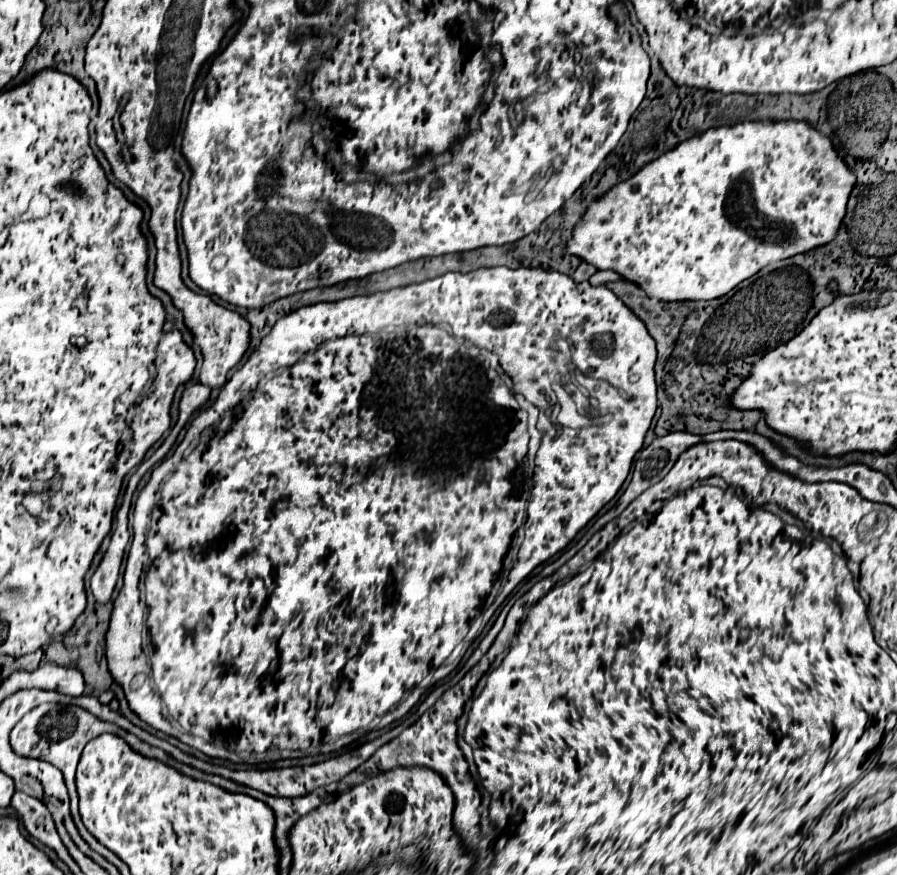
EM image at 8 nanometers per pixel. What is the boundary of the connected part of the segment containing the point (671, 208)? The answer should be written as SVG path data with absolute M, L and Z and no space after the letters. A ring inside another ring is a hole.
M744 122L738 126L722 126L712 128L700 136L694 136L690 140L684 140L674 150L662 154L658 160L646 164L642 170L638 170L630 180L620 182L614 186L606 196L602 196L596 204L592 204L576 230L572 232L572 238L568 240L568 252L580 256L582 260L594 264L598 270L614 270L622 274L626 280L640 284L640 288L648 296L656 296L664 302L672 300L712 300L728 294L736 284L756 274L766 264L790 258L800 252L808 252L816 246L828 244L846 214L846 202L852 192L852 184L856 184L856 176L848 170L846 162L836 154L832 142L824 136L820 136L814 128L810 128L804 122Z

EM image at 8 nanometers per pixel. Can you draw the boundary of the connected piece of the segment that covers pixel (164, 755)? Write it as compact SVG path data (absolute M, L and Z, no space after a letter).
M44 704L44 706L38 706L34 710L30 710L12 730L12 736L10 736L10 744L12 748L20 754L20 756L28 756L28 758L38 758L38 760L46 760L46 762L52 762L56 768L62 770L62 774L66 776L66 780L74 780L74 774L76 774L76 764L80 760L80 754L82 754L82 748L86 746L88 740L104 734L104 732L110 732L110 734L116 734L120 738L124 738L132 748L136 748L136 752L144 754L144 756L152 756L152 758L158 758L162 762L168 762L170 766L178 768L180 772L188 774L188 776L202 776L200 770L188 766L188 764L180 764L176 758L172 758L168 752L164 752L162 748L154 748L146 742L142 742L138 736L122 730L120 726L112 724L112 722L102 722L102 720L96 720L96 716L92 716L88 710L80 708L80 706L62 706L62 704Z

